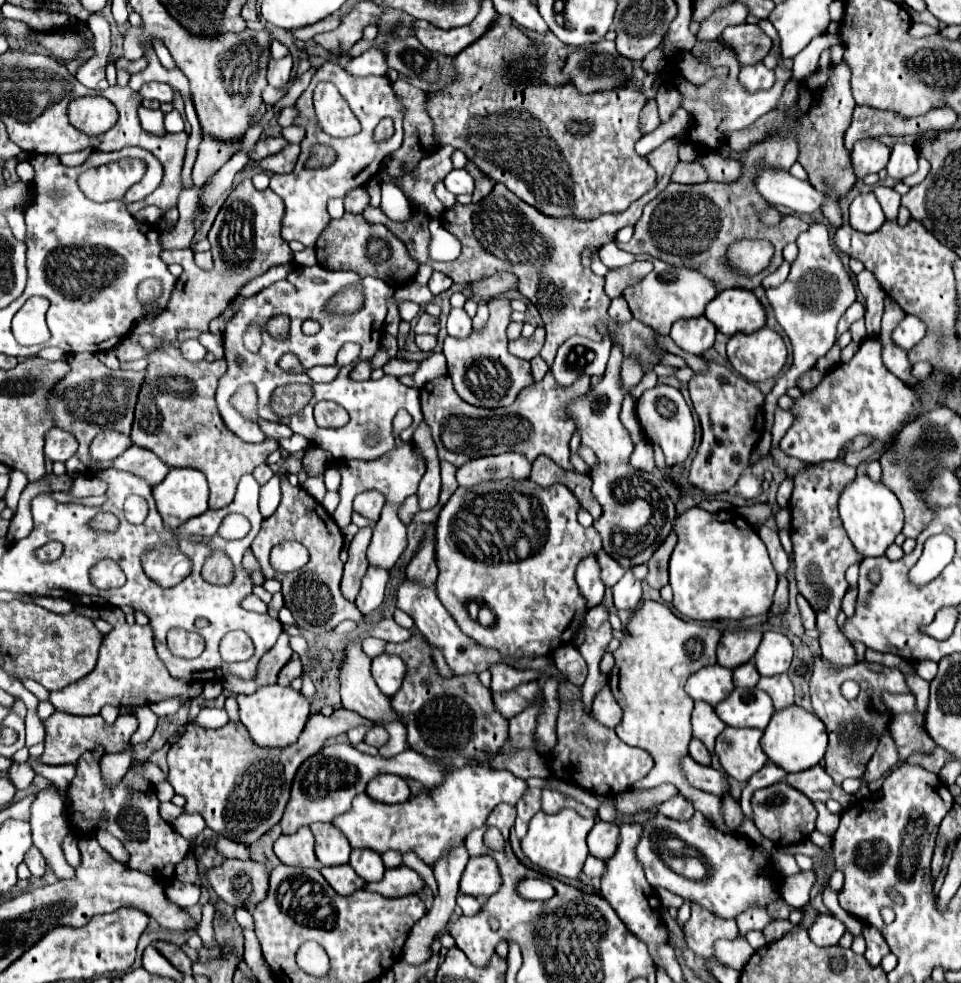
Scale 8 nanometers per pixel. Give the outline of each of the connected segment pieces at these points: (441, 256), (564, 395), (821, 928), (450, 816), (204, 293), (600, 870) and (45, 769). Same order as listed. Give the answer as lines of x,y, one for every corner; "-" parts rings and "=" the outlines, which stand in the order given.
434,218
428,228
430,232
429,256
441,262
454,261
461,253
460,241
449,233
441,224
441,220
=
548,372
542,382
536,382
528,390
522,390
516,402
508,408
476,408
458,398
452,388
450,376
434,378
420,388
420,402
424,420
432,428
432,438
438,448
438,458
448,460
454,466
462,466
478,456
492,456
504,452
520,452
536,460
536,456
546,454
564,470
572,470
568,460
570,456
570,438
576,430
576,424
566,414
568,402
584,396
590,384
576,384
568,390
556,386
552,374
=
820,914
814,926
810,928
810,938
816,946
832,946
832,944
838,944
844,932
846,932
846,926
838,918
=
488,766
450,768
442,784
422,788
404,804
380,804
368,798
368,794
360,794
354,798
352,810
336,816
334,824
346,834
352,848
368,848
376,854
396,850
402,856
414,852
422,862
432,866
448,850
460,846
472,830
484,826
498,804
516,804
524,790
526,782
506,770
490,770
=
242,180
232,194
226,198
224,206
220,208
212,230
208,232
208,240
212,244
214,268
204,272
196,266
190,252
182,250
162,250
160,258
166,264
180,264
184,268
182,276
176,280
176,288
172,298
154,324
152,334
160,336
162,340
176,340
176,330
180,328
196,328
200,332
208,332
208,324
212,318
220,316
230,300
240,292
240,288
250,282
252,278
264,274
270,266
288,264
292,260
292,250
288,242
282,240
280,228
284,218
284,202
276,196
270,188
256,190
252,180
=
588,856
584,860
584,866
582,866
582,872
588,876
588,878
600,878
604,874
604,868
606,864
594,856
=
40,744
38,748
30,748
28,764
32,766
32,770
34,770
38,776
44,776
46,780
50,780
52,784
56,782
56,786
68,788
68,782
72,782
72,778
74,778
74,774
76,774
76,766
74,766
74,764
68,764
68,766
42,764
42,762
38,762
40,754
42,754
42,744

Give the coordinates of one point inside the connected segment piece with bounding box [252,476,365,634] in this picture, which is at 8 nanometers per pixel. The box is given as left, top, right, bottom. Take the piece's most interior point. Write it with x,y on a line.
313,596

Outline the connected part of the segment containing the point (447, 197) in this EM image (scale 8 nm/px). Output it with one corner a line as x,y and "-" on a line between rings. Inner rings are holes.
440,182
440,184
436,184
436,196
438,196
438,200
446,206
446,208
450,208
450,206
454,206
456,204
456,196
452,194
452,192
448,192
446,190
446,186

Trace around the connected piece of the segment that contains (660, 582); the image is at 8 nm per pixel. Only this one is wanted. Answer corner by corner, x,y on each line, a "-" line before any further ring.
672,532
666,538
664,546
660,546
660,550
656,550
656,554
648,560
650,572
646,576
646,582
656,590
660,590
662,586
668,584
668,560
670,560
674,546
676,546
676,532

